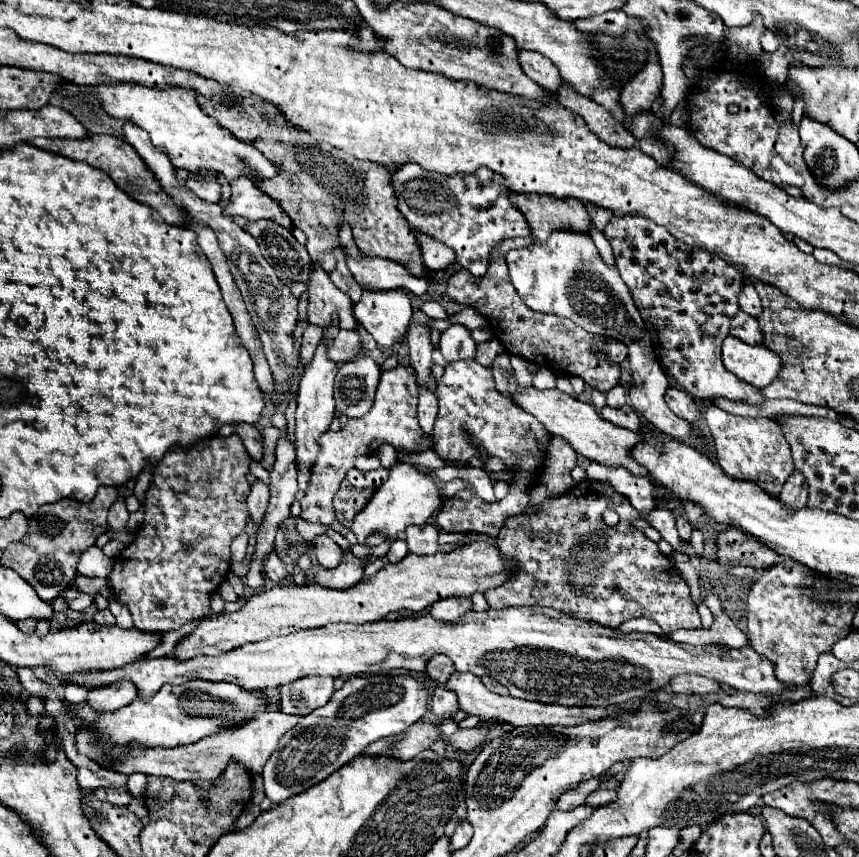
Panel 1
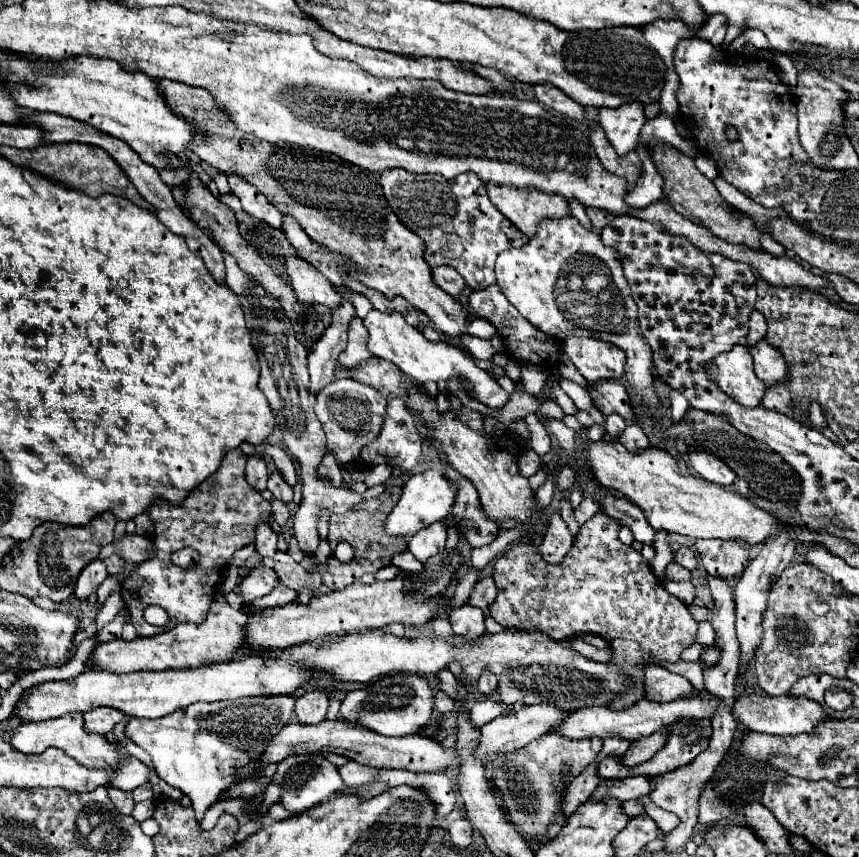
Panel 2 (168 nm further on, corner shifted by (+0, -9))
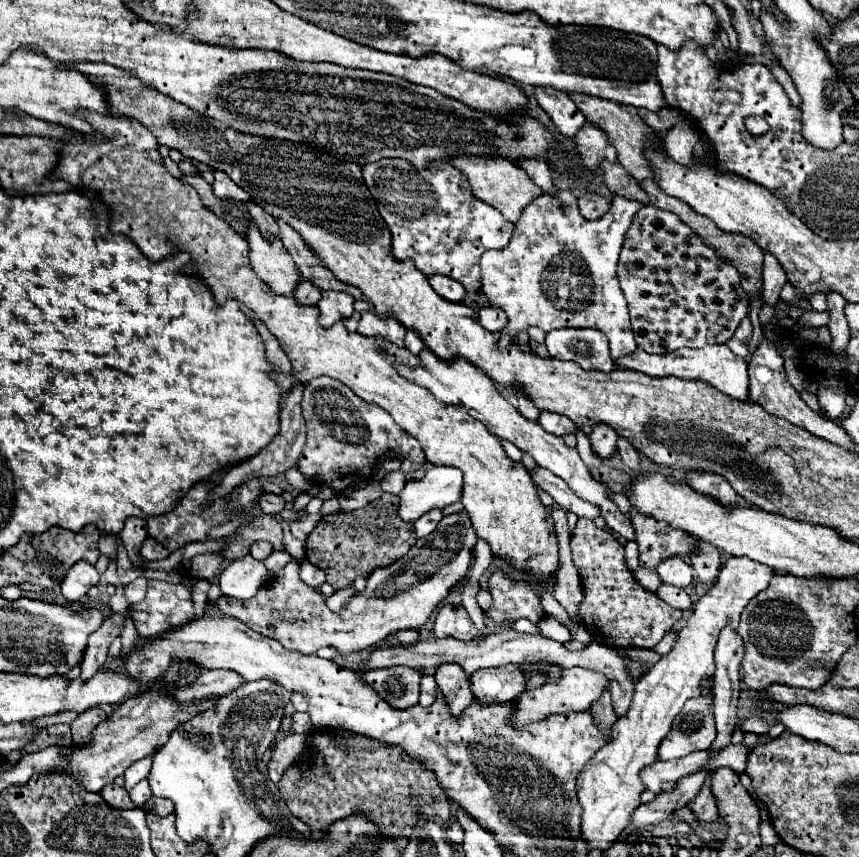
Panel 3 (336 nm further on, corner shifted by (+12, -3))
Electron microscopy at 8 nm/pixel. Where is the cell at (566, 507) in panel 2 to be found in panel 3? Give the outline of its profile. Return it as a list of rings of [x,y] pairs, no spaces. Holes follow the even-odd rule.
[[[553,509],[551,517],[555,521],[555,531],[559,539],[559,557],[561,557],[561,565],[555,573],[553,597],[569,613],[569,619],[581,625],[577,607],[579,607],[579,601],[583,601],[583,591],[579,583],[579,573],[571,559],[571,549],[569,549],[571,537],[569,537],[569,527],[567,527],[567,513],[563,513],[563,509]]]

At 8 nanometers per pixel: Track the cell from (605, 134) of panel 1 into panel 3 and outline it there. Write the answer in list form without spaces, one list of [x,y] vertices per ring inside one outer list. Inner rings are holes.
[[[603,161],[603,171],[605,171],[605,185],[609,187],[611,193],[649,205],[647,193],[643,193],[643,189],[637,185],[635,179],[631,179],[631,175],[623,169],[623,165]]]

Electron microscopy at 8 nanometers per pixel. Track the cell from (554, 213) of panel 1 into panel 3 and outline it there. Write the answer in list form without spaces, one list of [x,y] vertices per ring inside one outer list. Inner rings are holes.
[[[459,157],[459,161],[451,165],[467,175],[473,195],[477,199],[495,207],[511,223],[517,223],[525,205],[529,205],[533,199],[543,195],[543,191],[535,183],[531,183],[531,179],[523,173],[523,169],[519,169],[511,161],[499,161],[499,157],[495,161],[475,161],[475,157]]]

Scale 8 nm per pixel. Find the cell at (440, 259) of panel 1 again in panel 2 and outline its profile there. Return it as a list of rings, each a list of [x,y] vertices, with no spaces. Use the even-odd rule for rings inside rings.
[[[433,267],[431,275],[433,281],[451,297],[457,297],[465,287],[465,279],[455,271],[455,267]]]

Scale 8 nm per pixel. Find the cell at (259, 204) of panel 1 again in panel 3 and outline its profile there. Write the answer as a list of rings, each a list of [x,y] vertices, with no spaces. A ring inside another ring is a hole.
[[[215,171],[215,183],[213,183],[213,191],[219,199],[235,199],[235,201],[249,201],[249,193],[245,193],[239,185],[235,185],[227,173],[223,171]]]

